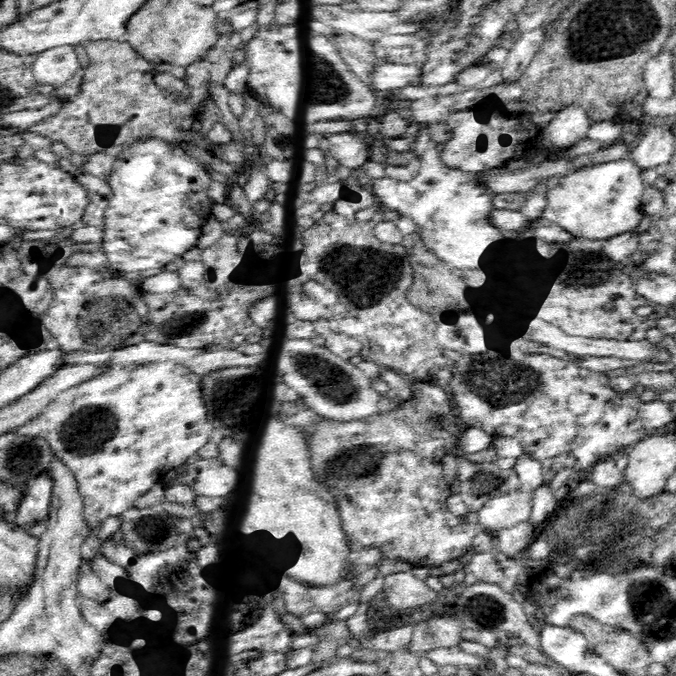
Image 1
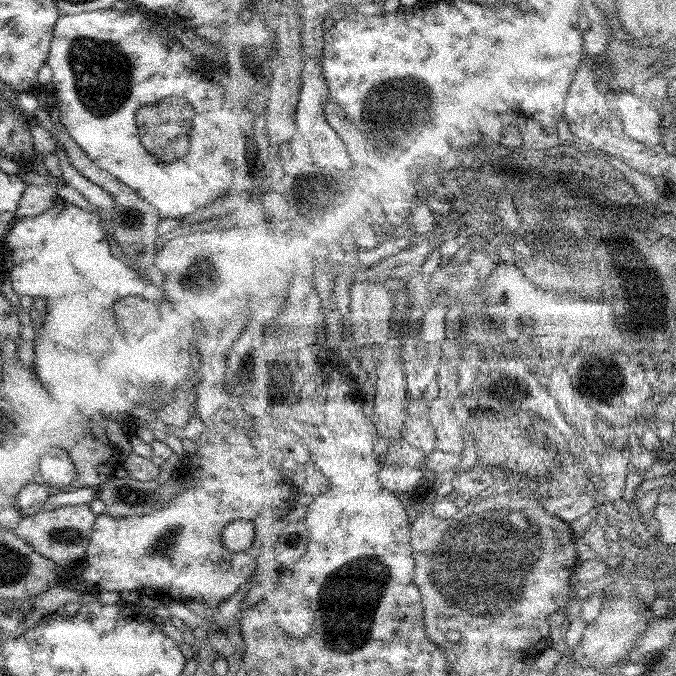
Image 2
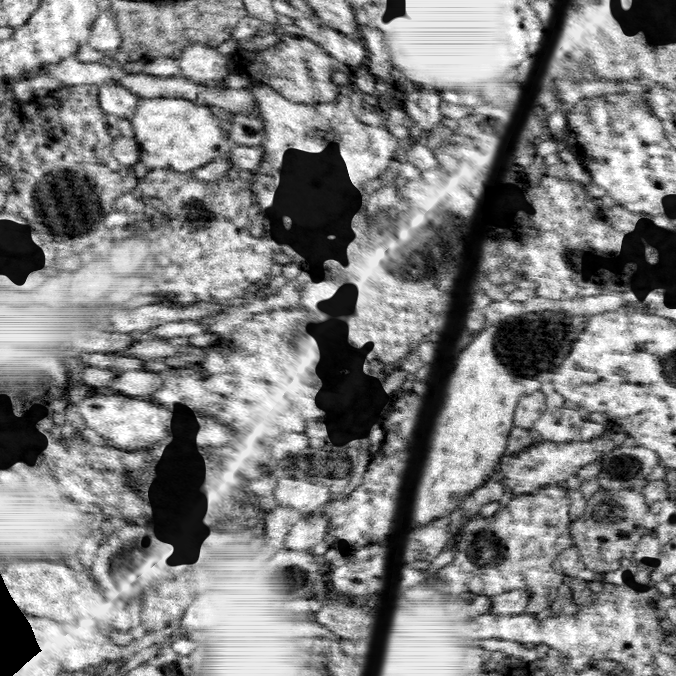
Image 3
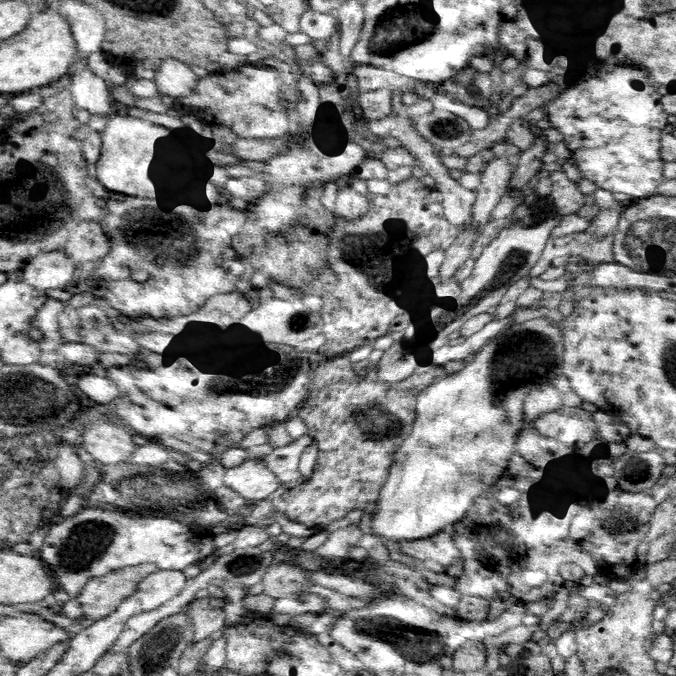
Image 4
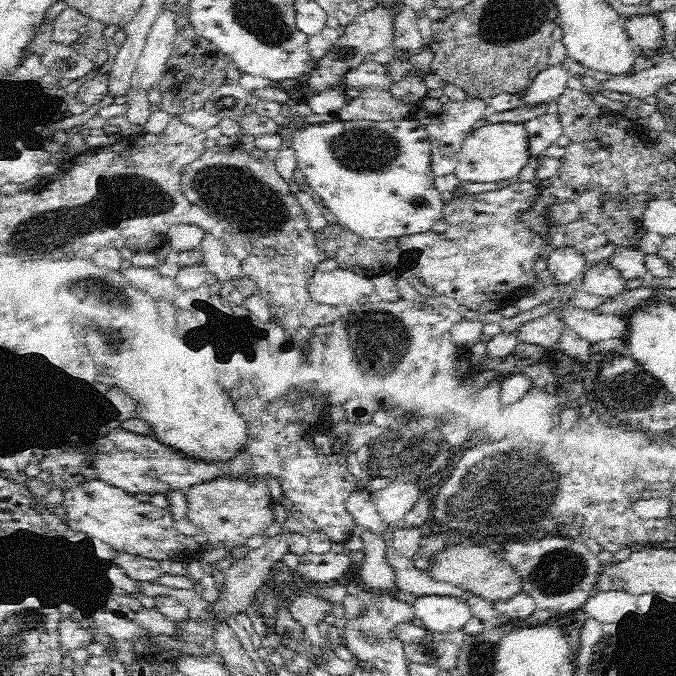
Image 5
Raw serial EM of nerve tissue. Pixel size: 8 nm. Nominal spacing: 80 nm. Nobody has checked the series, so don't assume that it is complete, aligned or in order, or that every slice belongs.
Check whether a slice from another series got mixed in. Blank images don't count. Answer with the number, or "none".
2

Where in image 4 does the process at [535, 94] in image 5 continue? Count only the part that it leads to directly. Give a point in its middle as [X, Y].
[86, 23]

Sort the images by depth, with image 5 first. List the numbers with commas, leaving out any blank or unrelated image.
5, 3, 1, 4

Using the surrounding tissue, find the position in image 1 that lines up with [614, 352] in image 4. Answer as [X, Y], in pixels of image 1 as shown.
[159, 413]

